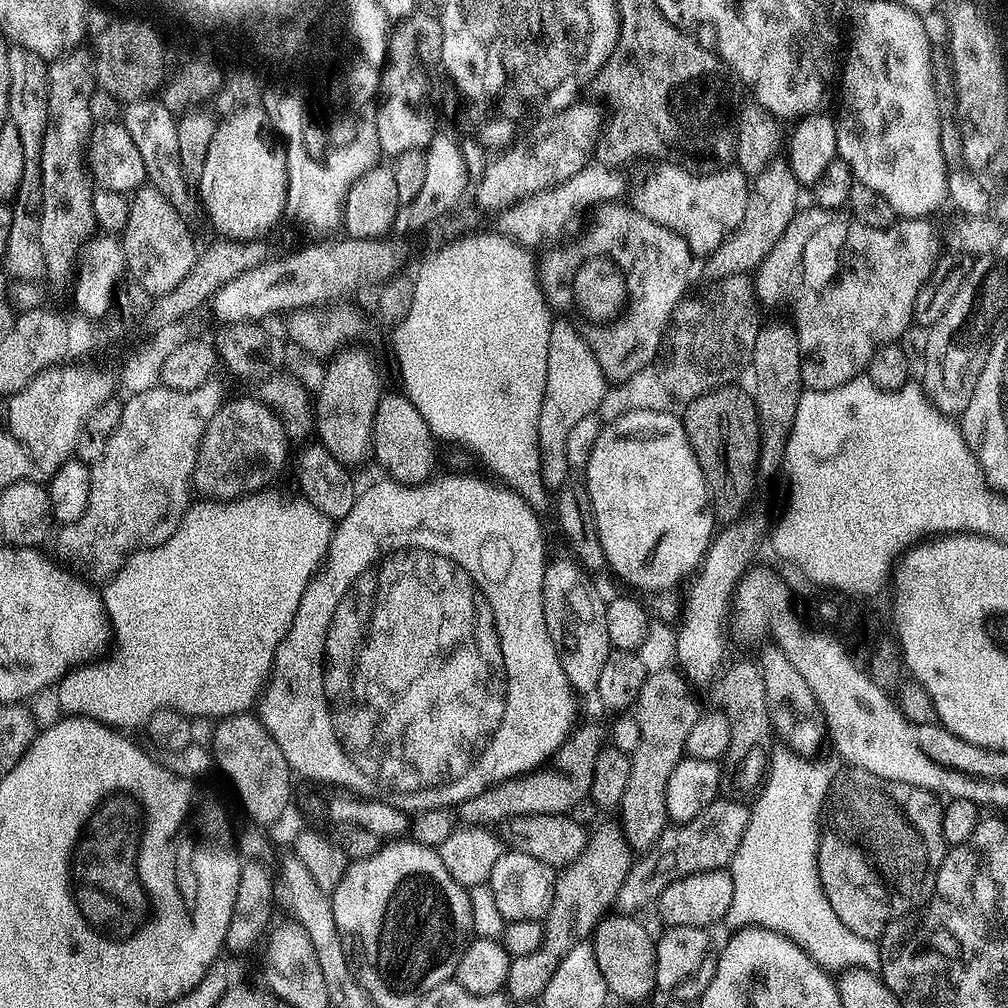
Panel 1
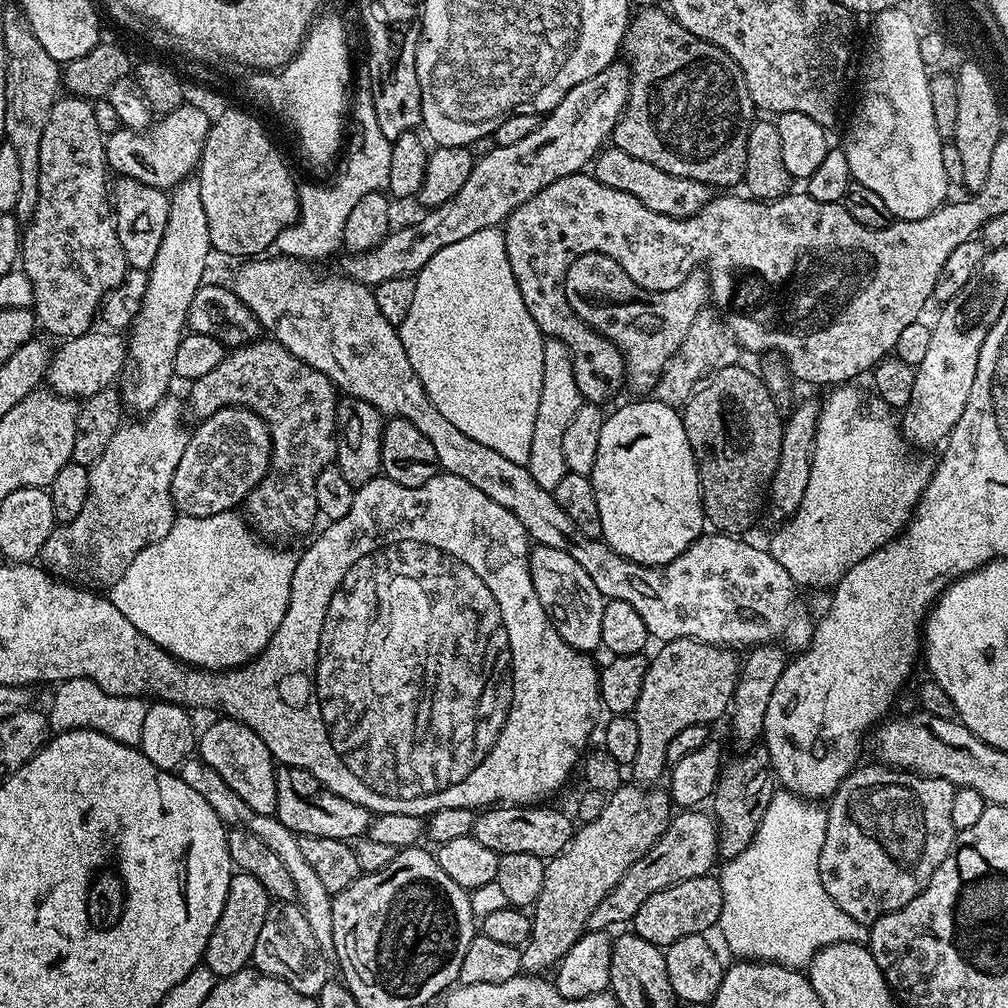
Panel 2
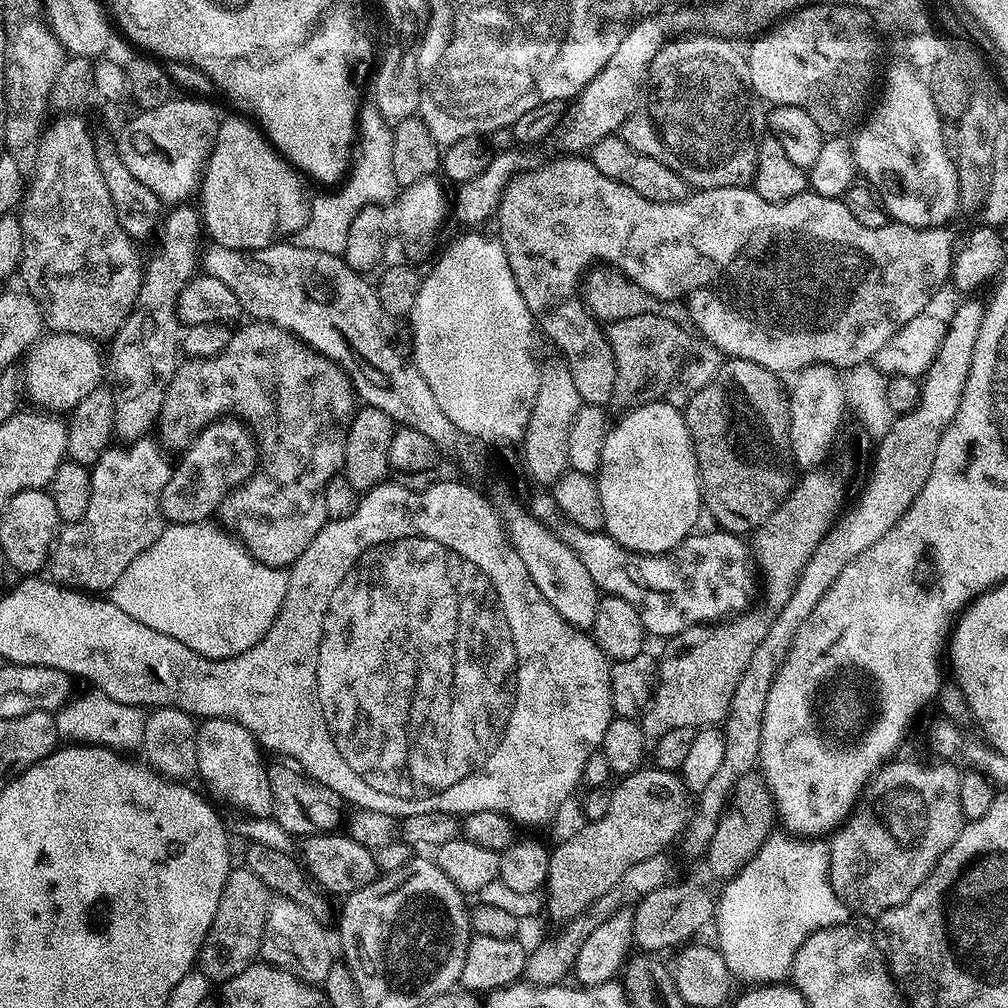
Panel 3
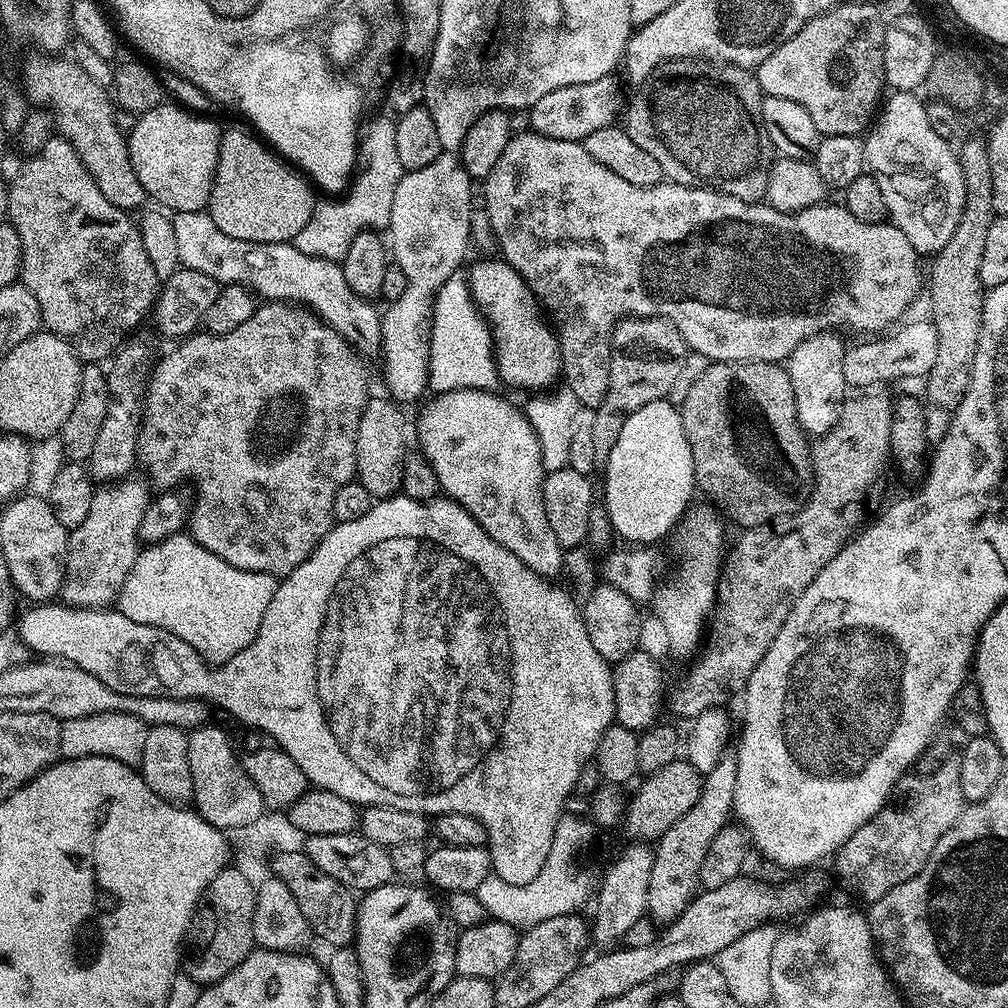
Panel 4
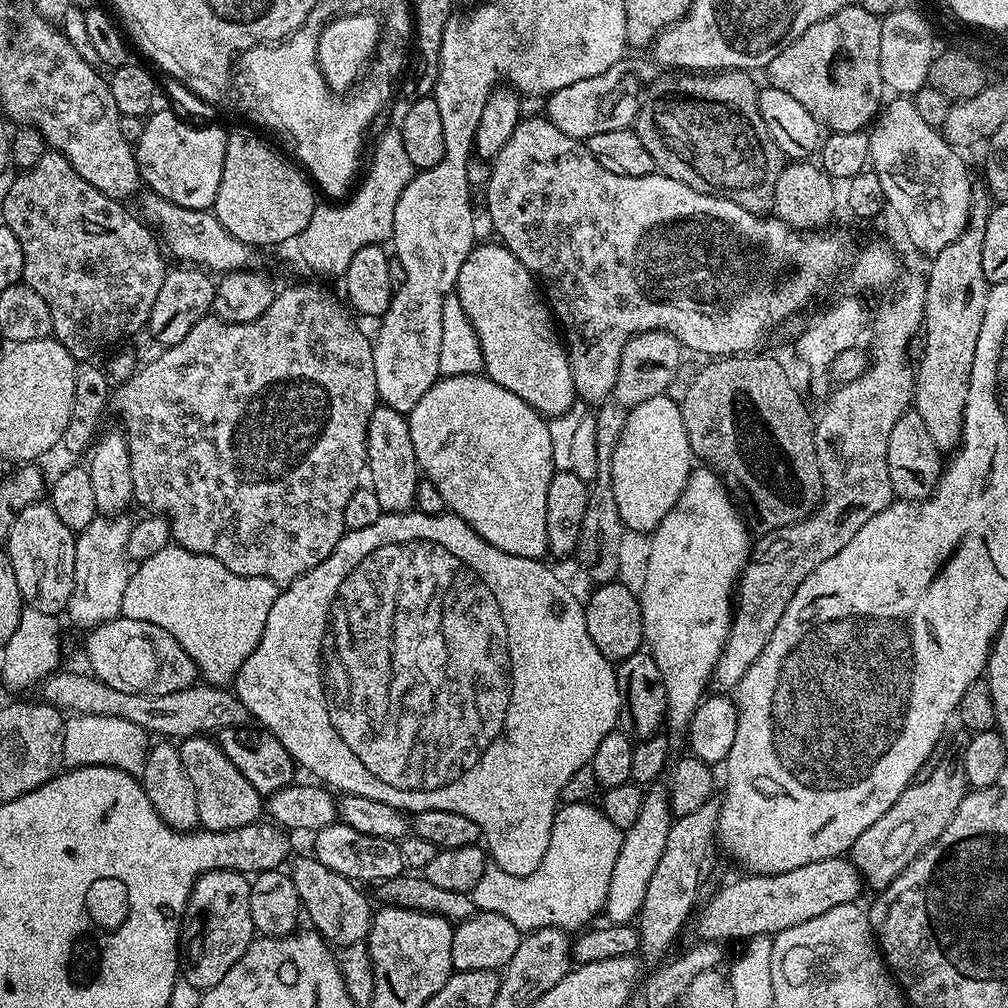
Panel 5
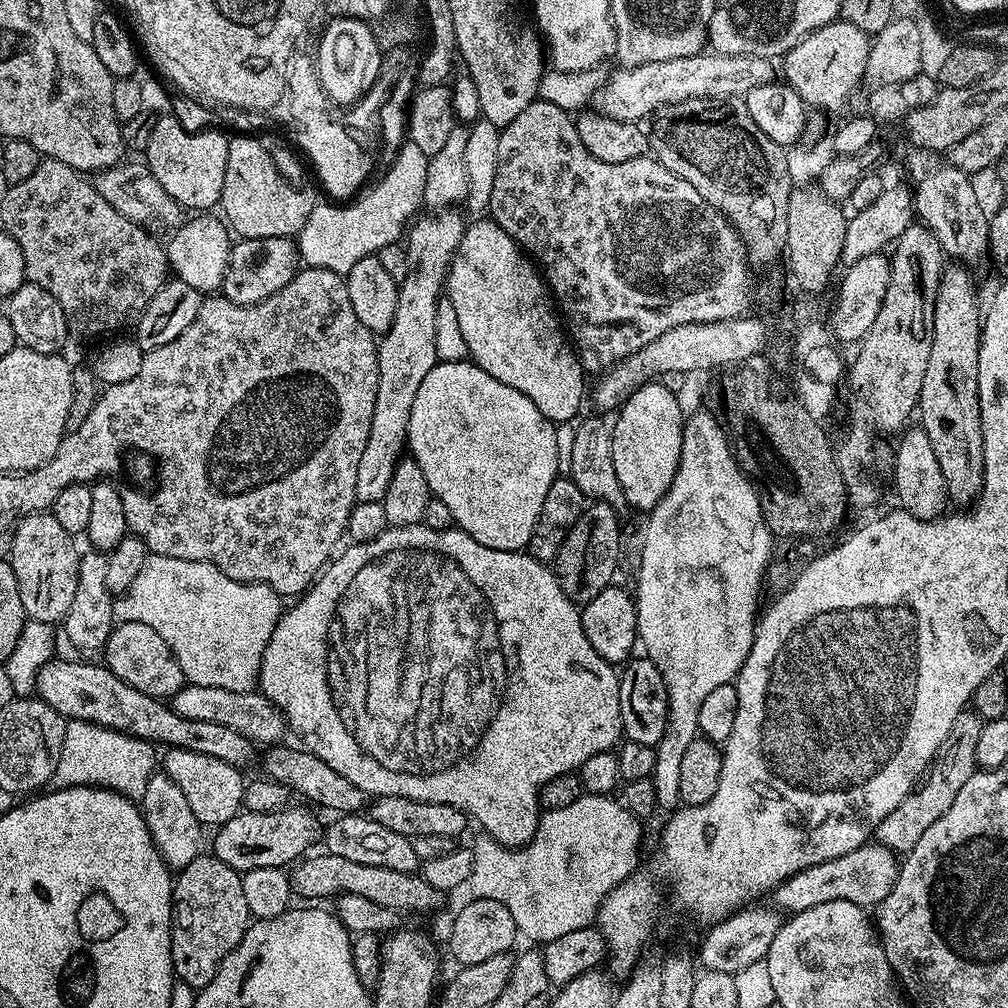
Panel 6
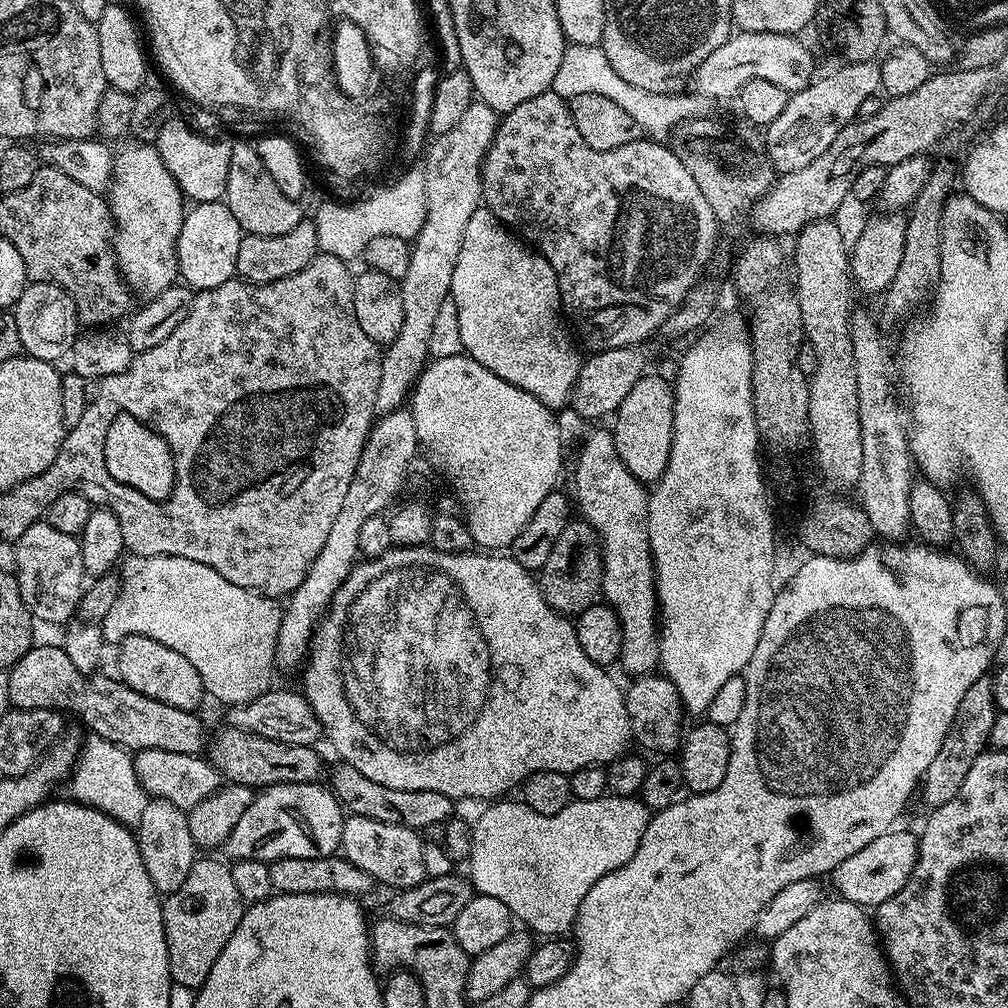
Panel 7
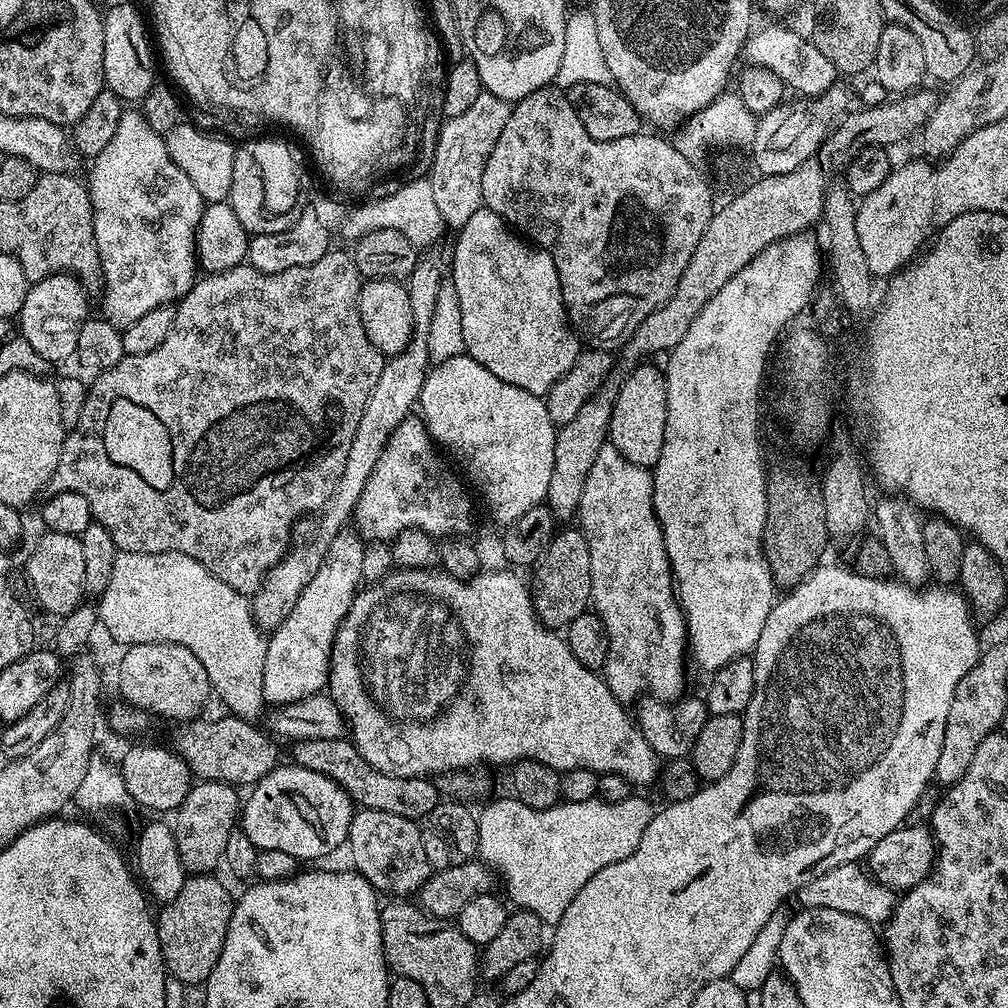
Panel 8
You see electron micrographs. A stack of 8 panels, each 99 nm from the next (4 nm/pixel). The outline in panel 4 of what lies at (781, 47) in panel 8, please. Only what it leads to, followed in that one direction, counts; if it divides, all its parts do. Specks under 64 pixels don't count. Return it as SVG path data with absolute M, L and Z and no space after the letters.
M604 76L600 80L582 82L578 86L562 86L562 90L554 90L538 98L538 102L527 109L531 131L546 138L583 142L590 134L594 134L594 130L609 127L616 116L616 100L612 97L616 86L613 82L612 76Z

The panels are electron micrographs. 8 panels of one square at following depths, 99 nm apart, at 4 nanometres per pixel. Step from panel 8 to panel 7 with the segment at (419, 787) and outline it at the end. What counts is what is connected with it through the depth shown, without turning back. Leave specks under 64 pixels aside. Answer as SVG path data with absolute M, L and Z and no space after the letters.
M343 762L337 765L332 772L330 788L336 793L337 800L351 815L374 818L380 822L390 822L396 826L406 826L417 830L432 827L435 829L445 820L453 819L454 802L449 796L430 790L394 790L390 786L378 786L378 782L370 782L366 774L358 774L354 766Z

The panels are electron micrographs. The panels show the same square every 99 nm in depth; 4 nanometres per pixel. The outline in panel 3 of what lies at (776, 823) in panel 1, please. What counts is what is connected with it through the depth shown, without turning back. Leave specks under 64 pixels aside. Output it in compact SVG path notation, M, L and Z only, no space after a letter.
M772 834L768 840L762 845L756 854L745 866L743 866L740 873L732 879L729 879L724 889L721 890L720 896L718 892L718 899L714 904L714 929L716 928L716 940L720 952L788 952L788 948L799 948L800 943L807 938L814 926L824 926L829 923L828 917L828 900L832 896L832 884L828 881L828 846L823 839L820 838L793 838L791 835Z

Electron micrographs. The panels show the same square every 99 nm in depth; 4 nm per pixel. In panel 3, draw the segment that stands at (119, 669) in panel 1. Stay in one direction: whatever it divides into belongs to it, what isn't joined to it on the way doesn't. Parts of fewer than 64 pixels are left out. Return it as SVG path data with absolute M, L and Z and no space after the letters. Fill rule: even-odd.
M169 523L162 530L158 542L146 546L146 550L142 550L142 554L138 554L138 558L134 558L130 566L126 566L122 578L114 582L110 598L114 606L122 610L122 614L130 614L130 618L142 622L142 626L150 626L150 630L170 634L170 638L178 638L178 642L190 646L190 650L206 658L225 660L242 654L242 650L250 650L250 646L257 644L266 630L270 630L286 598L288 572L283 568L271 568L258 562L240 545L235 536L213 524ZM88 690L85 696L77 695L63 704L55 713L56 729L60 740L72 746L111 748L114 752L128 754L132 744L144 743L145 713L135 704L123 704L99 690Z

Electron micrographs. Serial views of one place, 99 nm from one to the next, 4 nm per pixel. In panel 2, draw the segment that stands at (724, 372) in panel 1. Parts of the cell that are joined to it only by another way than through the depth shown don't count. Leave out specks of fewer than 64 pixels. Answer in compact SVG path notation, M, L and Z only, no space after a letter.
M705 310L696 315L690 326L690 334L686 334L682 346L678 346L674 358L666 362L657 380L654 389L655 399L661 400L663 404L671 408L683 409L697 387L704 384L713 372L741 363L740 343L736 341L736 335L733 334L731 327L725 321L724 324L720 321L719 315L721 316L721 313L716 310Z

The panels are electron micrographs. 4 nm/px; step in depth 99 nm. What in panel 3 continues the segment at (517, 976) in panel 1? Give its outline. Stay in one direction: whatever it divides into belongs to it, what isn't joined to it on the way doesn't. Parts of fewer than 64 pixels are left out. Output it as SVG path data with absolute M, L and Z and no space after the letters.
M645 766L623 777L619 783L617 788L611 789L610 810L606 810L602 818L581 823L581 828L565 844L551 849L546 881L546 908L550 911L575 914L586 910L590 902L602 898L602 894L616 887L620 879L632 869L634 862L661 855L665 851L664 847L683 833L690 815L690 793L677 773L667 772L655 766Z

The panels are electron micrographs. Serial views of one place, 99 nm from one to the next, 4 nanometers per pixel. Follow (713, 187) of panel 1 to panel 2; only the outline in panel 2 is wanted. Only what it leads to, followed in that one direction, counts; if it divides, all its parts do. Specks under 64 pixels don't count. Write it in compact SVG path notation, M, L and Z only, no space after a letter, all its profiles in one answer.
M614 146L600 149L594 161L594 175L598 182L614 190L626 190L626 194L634 194L642 206L650 206L650 210L658 210L658 214L667 216L694 216L708 205L714 195L707 184L666 174L666 170L658 170L658 166L650 166L650 162L642 162L642 158L633 158L626 154L626 150L618 150Z

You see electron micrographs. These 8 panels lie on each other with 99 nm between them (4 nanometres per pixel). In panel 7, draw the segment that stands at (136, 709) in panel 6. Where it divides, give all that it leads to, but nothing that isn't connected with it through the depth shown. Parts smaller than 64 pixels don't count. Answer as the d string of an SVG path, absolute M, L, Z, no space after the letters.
M37 643L8 672L8 702L14 708L69 708L80 712L85 726L92 728L88 729L91 735L106 738L106 742L114 742L133 754L151 748L191 756L205 751L204 724L194 713L187 712L187 707L158 702L158 698L138 694L119 678L111 680L100 675L81 676L59 643Z

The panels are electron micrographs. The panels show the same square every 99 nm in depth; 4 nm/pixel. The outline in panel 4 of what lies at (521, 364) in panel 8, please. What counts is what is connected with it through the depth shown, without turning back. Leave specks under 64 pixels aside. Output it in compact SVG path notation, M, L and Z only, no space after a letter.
M503 258L495 259L478 261L466 279L477 307L493 331L499 379L516 388L547 389L562 372L560 342L551 323L542 315L530 286Z

